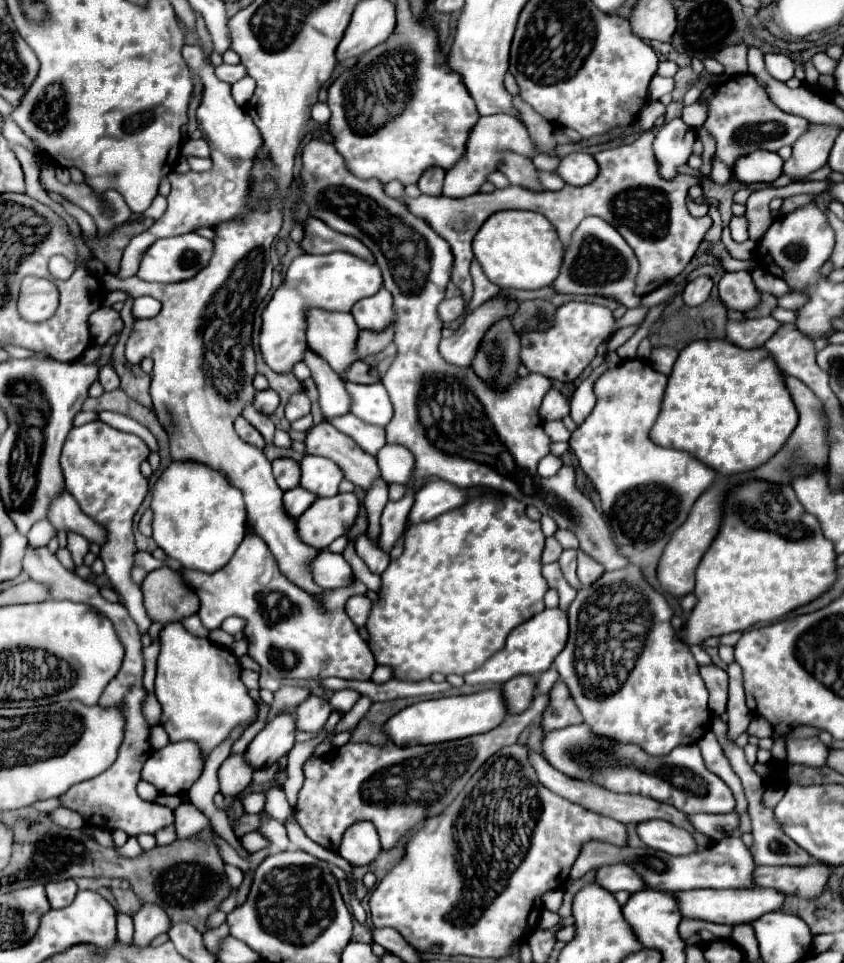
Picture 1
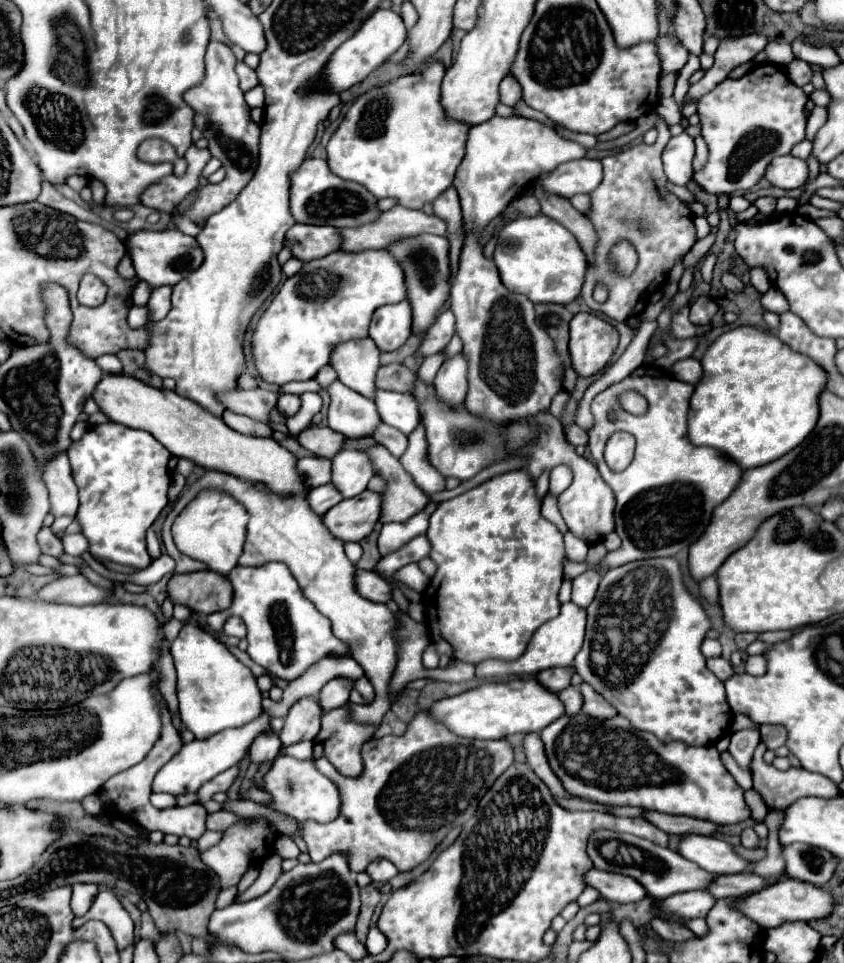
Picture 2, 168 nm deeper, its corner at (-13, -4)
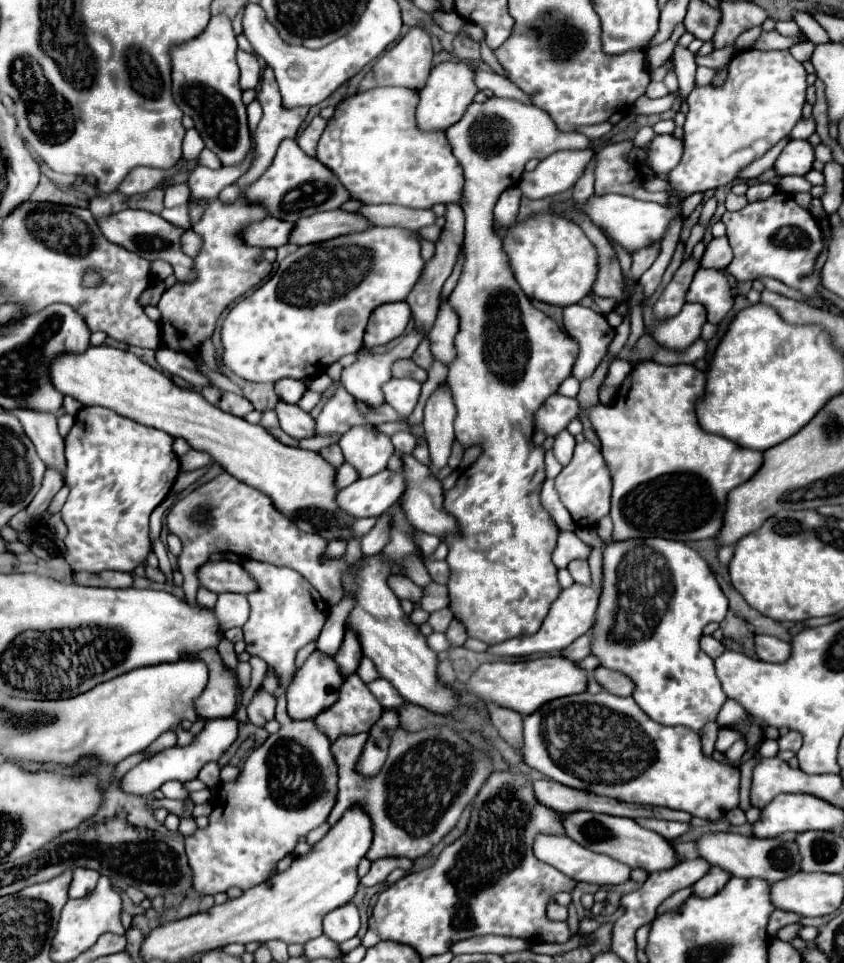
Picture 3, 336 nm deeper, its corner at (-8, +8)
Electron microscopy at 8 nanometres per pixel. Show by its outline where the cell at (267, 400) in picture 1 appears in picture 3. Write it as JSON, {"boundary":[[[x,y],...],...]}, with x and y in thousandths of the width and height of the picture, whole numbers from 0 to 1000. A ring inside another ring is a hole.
{"boundary":[[[335,393],[331,397],[326,397],[326,407],[335,417],[342,420],[352,420],[354,413],[361,409],[364,401],[359,395],[347,395],[347,393]]]}

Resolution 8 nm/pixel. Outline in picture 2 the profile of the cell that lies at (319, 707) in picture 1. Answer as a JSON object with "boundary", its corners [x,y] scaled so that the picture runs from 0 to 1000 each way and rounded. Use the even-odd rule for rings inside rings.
{"boundary":[[[396,704],[391,706],[382,719],[377,721],[377,731],[384,739],[389,737],[398,737],[398,735],[405,735],[410,729],[412,729],[412,723],[415,723],[415,717],[417,717],[417,706],[415,704]]]}

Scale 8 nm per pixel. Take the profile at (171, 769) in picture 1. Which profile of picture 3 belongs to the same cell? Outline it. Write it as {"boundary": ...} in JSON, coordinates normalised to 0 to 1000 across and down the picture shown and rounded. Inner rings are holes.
{"boundary":[[[257,746],[243,752],[241,760],[231,764],[229,773],[224,775],[205,775],[186,781],[184,785],[169,789],[165,795],[160,795],[155,802],[146,806],[146,820],[153,825],[179,825],[181,820],[191,818],[200,810],[212,810],[212,812],[224,812],[233,808],[236,800],[241,793],[250,789],[259,789],[262,783],[278,771],[281,766],[281,748],[278,746]]]}

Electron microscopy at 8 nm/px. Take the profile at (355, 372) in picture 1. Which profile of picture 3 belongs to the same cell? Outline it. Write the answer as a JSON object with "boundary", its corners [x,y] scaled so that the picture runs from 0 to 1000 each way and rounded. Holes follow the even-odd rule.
{"boundary":[[[470,374],[466,378],[466,393],[489,393],[494,397],[504,397],[506,384],[496,382],[489,374]]]}

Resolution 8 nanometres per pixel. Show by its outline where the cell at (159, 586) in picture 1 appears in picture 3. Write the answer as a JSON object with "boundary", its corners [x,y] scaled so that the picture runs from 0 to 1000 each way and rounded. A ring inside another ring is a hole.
{"boundary":[[[262,582],[262,584],[245,584],[238,588],[233,594],[238,609],[245,613],[252,613],[257,617],[262,615],[283,615],[283,617],[295,617],[305,613],[305,604],[286,590],[281,584]]]}

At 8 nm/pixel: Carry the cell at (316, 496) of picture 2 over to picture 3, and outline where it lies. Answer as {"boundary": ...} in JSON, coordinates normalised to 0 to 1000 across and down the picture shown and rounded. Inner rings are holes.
{"boundary":[[[406,482],[406,484],[399,486],[399,507],[402,509],[418,503],[421,498],[425,498],[425,494],[423,494],[423,488],[416,482]]]}

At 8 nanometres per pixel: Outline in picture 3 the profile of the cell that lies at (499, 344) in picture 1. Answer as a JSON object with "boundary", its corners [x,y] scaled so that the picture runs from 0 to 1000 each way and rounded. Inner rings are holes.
{"boundary":[[[589,100],[570,108],[556,108],[549,123],[530,133],[527,139],[537,162],[549,172],[551,181],[551,276],[537,305],[532,307],[534,318],[546,330],[546,341],[539,351],[541,374],[532,380],[530,399],[541,424],[541,457],[551,465],[570,465],[570,474],[549,490],[541,505],[527,511],[527,530],[541,536],[546,546],[544,557],[532,557],[527,561],[532,565],[530,586],[534,590],[534,602],[530,606],[532,631],[539,642],[546,640],[558,663],[591,669],[617,658],[634,658],[641,652],[653,625],[665,615],[660,590],[653,582],[662,548],[639,521],[639,511],[646,501],[646,467],[632,459],[632,436],[641,420],[660,407],[669,393],[677,390],[686,357],[672,349],[658,332],[636,322],[613,295],[596,260],[596,249],[584,241],[584,214],[598,195],[615,191],[624,166],[643,166],[662,156],[693,156],[698,154],[698,143],[686,137],[662,137],[650,118],[636,110]]]}

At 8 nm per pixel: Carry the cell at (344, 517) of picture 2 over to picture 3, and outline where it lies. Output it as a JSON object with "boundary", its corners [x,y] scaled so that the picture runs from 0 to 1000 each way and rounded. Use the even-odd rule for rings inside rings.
{"boundary":[[[454,488],[444,494],[425,496],[414,507],[406,507],[399,515],[399,523],[404,530],[423,538],[451,536],[475,517],[480,507],[477,490]]]}

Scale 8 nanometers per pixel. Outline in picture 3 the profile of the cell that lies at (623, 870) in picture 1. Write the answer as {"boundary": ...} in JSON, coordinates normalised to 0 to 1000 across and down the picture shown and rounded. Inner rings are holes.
{"boundary":[[[636,866],[632,872],[632,887],[646,895],[653,897],[655,901],[660,901],[662,906],[667,906],[669,910],[677,910],[679,914],[686,916],[700,916],[700,918],[717,918],[717,920],[729,920],[729,918],[738,918],[745,914],[745,899],[736,897],[722,889],[712,889],[707,885],[698,885],[695,881],[691,881],[688,876],[674,872],[674,868],[665,866],[665,868],[655,868],[655,866]]]}

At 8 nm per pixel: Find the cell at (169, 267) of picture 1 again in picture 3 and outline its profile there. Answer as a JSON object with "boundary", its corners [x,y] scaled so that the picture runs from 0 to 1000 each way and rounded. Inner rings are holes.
{"boundary":[[[143,218],[139,222],[124,224],[115,228],[120,241],[124,243],[127,249],[132,249],[139,255],[150,258],[153,262],[160,262],[165,266],[169,266],[172,270],[195,270],[205,276],[205,282],[210,287],[210,293],[229,293],[233,289],[231,285],[231,276],[229,270],[214,262],[214,243],[219,241],[217,237],[207,237],[205,233],[200,233],[198,228],[193,228],[186,222],[172,220],[172,218]]]}

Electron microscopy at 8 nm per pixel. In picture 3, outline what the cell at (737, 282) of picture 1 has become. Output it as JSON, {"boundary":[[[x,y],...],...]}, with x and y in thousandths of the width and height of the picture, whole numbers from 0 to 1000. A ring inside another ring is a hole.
{"boundary":[[[845,247],[838,253],[838,260],[831,268],[831,276],[833,278],[850,278],[850,280],[859,280],[864,276],[864,272],[868,270],[866,266],[866,255],[861,251],[861,247]]]}

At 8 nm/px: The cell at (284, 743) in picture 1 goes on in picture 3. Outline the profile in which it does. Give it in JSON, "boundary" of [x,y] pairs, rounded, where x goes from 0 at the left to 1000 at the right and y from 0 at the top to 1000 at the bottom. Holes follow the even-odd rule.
{"boundary":[[[371,677],[364,687],[352,696],[342,717],[340,717],[340,739],[350,748],[364,748],[373,746],[383,737],[387,737],[395,729],[399,729],[402,714],[409,708],[406,700],[399,694],[399,687],[395,681],[380,681],[380,677]]]}

